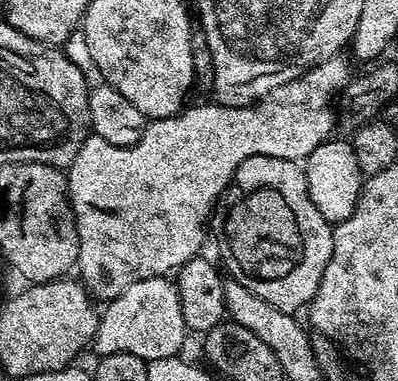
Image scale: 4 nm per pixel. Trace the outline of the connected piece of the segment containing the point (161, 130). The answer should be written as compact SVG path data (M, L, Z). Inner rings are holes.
M334 56L317 63L311 70L306 70L300 76L290 77L287 84L279 84L266 98L260 102L253 103L252 106L226 106L216 104L217 106L193 106L182 109L181 113L174 114L172 118L154 118L148 123L143 132L143 136L133 146L116 146L107 144L107 140L96 136L86 138L85 143L79 148L75 160L67 168L67 181L69 183L69 202L73 205L73 215L77 221L77 235L81 243L79 244L79 256L77 257L76 269L81 270L79 281L90 295L98 303L108 304L117 298L124 290L131 288L139 280L148 278L163 278L170 272L176 272L181 269L183 263L192 258L198 257L202 253L201 245L207 238L207 227L211 222L211 215L218 198L221 197L225 187L233 179L233 173L237 171L237 166L243 164L251 156L275 156L276 158L291 158L294 160L304 160L308 158L315 148L319 148L321 142L330 141L329 132L335 126L335 110L333 114L333 97L338 97L339 92L344 91L345 87L351 81L349 74L348 57Z

